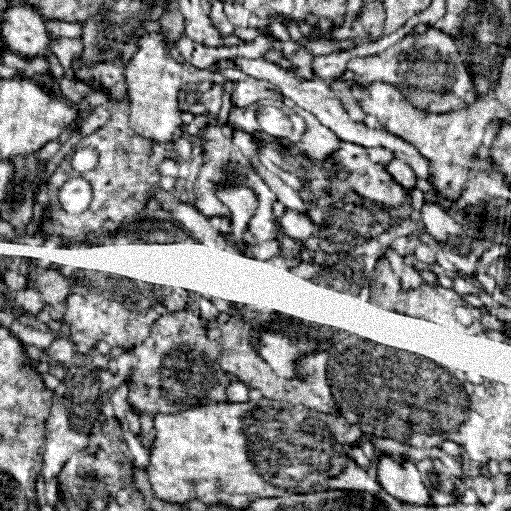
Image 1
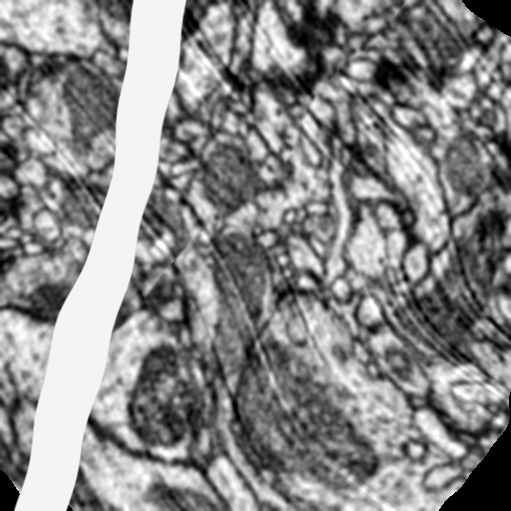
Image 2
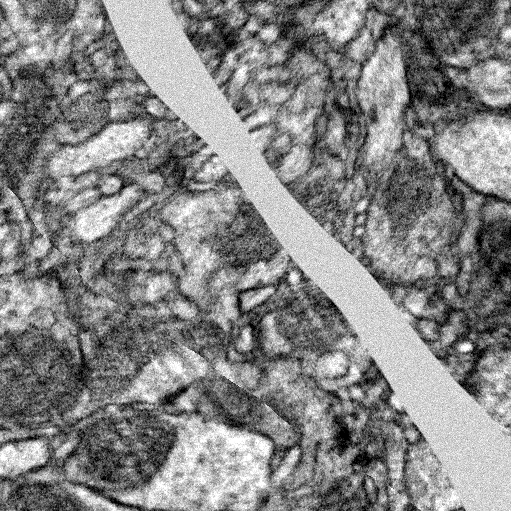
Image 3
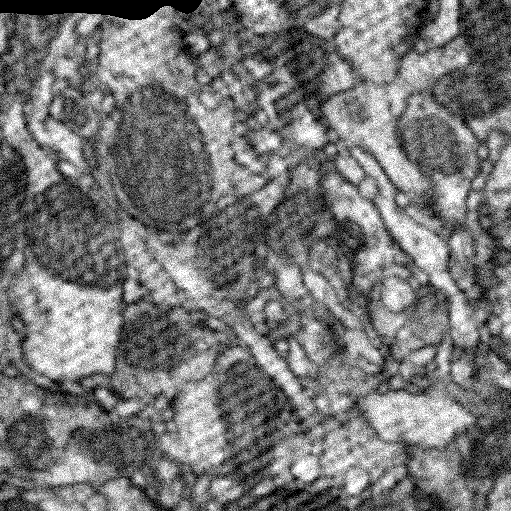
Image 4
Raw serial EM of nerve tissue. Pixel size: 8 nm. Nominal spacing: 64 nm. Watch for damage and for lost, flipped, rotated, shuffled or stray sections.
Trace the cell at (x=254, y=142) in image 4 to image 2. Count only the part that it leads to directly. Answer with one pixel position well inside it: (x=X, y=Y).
(x=370, y=311)

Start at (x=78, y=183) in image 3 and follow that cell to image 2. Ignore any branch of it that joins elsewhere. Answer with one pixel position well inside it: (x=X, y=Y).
(x=415, y=268)

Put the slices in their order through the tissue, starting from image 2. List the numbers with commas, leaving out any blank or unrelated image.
2, 3, 1, 4

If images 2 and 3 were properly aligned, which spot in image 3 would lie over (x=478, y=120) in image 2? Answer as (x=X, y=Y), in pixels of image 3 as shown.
(x=105, y=66)

